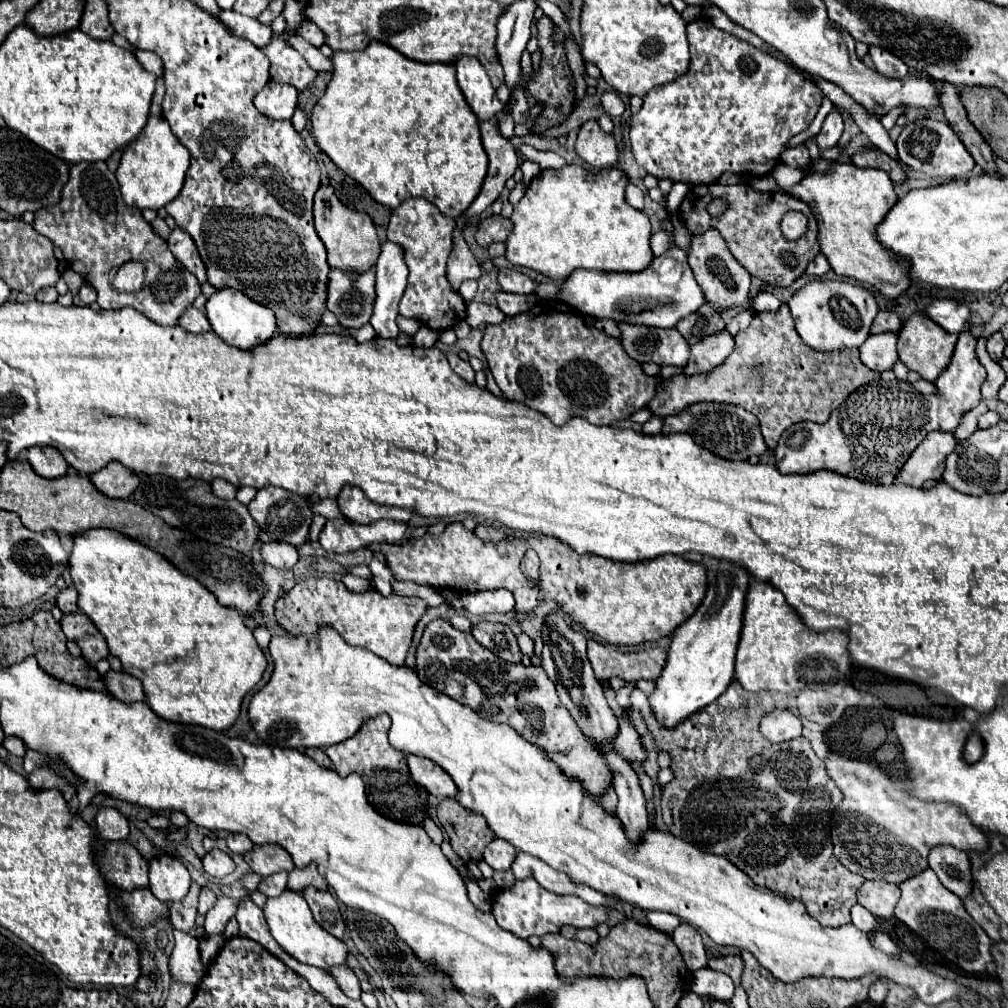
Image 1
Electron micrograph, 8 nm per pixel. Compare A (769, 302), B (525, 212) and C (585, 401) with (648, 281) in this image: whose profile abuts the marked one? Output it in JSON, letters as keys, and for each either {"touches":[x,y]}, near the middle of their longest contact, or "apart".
{"A":"apart","B":{"touches":[645,269]},"C":{"touches":[571,307]}}

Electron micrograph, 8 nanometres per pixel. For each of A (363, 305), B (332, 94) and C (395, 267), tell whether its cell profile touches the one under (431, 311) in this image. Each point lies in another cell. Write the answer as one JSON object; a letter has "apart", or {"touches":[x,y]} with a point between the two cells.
{"A":"apart","B":{"touches":[429,202]},"C":{"touches":[407,268]}}

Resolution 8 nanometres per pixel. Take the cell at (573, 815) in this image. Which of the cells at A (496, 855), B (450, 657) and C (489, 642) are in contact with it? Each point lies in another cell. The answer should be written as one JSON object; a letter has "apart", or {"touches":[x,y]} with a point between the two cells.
{"A":{"touches":[507,842]},"B":{"touches":[509,726]},"C":"apart"}

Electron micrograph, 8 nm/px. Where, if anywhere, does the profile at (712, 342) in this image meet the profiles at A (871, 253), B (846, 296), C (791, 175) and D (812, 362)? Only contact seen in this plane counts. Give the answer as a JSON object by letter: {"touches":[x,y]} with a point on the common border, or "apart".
{"A":"apart","B":"apart","C":"apart","D":{"touches":[716,366]}}

